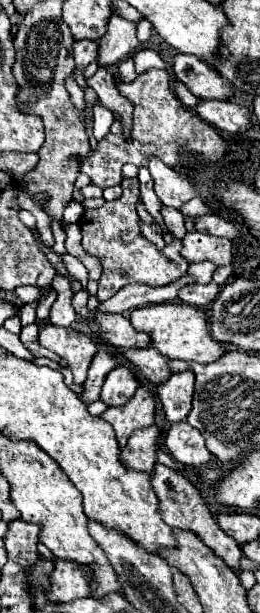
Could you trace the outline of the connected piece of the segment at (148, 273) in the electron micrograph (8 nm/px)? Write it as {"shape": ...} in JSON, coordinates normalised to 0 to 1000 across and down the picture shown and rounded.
{"shape":[[[481,292],[465,295],[465,321],[442,328],[412,328],[381,341],[335,341],[312,351],[304,370],[319,377],[319,406],[396,426],[396,449],[381,455],[381,491],[412,491],[427,481],[442,481],[465,468],[496,462],[558,462],[581,468],[627,468],[642,462],[665,462],[673,455],[704,452],[727,429],[696,419],[696,390],[665,387],[650,400],[627,406],[604,406],[581,393],[565,393],[535,370],[535,351],[527,334],[542,328],[535,315],[535,295],[527,292]]]}

